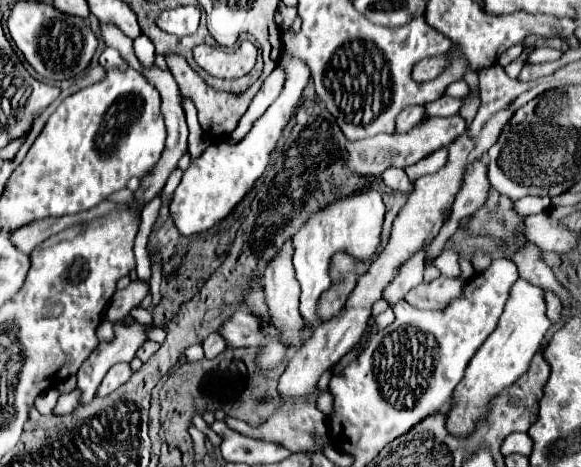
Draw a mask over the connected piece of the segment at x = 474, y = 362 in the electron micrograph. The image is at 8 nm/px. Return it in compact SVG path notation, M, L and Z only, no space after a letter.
M517 279L513 283L497 329L473 355L461 383L451 393L451 403L447 409L447 423L445 423L449 435L457 439L469 437L477 429L477 425L487 421L491 413L491 401L503 389L507 389L507 385L513 385L523 373L527 373L531 359L541 347L541 339L551 325L551 321L545 315L545 309L547 307L545 307L543 291L539 287L531 285L525 279Z

